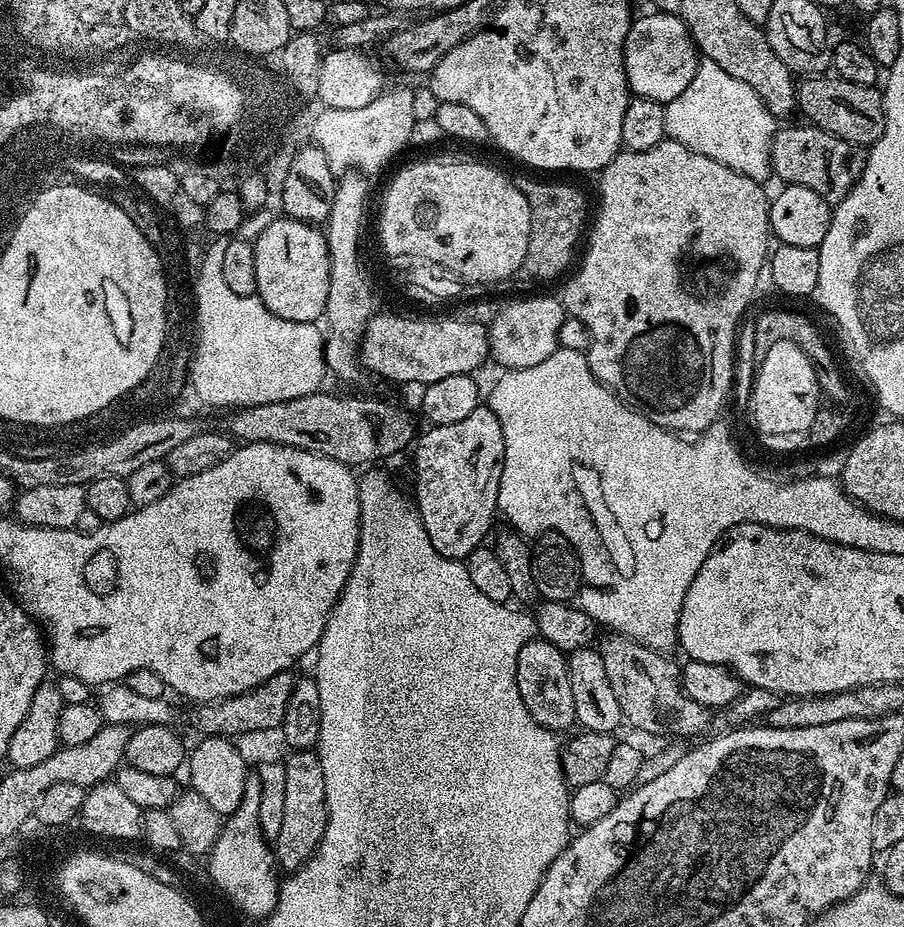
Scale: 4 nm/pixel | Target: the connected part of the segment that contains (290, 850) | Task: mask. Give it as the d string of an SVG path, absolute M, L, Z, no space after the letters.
M292 750L287 754L288 760L283 761L286 774L286 811L278 838L274 842L274 851L276 863L281 869L295 870L310 859L320 844L328 821L328 803L319 755L312 750Z

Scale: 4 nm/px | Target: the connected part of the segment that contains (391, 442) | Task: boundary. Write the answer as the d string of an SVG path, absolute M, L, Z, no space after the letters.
M317 390L305 396L293 396L273 404L256 404L253 408L241 408L233 411L232 416L222 425L223 431L233 441L251 442L253 444L285 444L326 458L342 462L349 466L368 464L371 460L384 460L417 439L418 427L408 412L403 412L396 404L387 404L384 400L367 400L364 396L335 396L332 392Z

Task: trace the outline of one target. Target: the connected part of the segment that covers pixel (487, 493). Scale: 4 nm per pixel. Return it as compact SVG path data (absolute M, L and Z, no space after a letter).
M487 406L475 408L467 418L461 418L450 426L432 426L429 432L421 431L415 441L416 453L412 456L412 472L416 475L416 496L414 507L420 513L422 526L426 526L426 534L430 538L430 546L451 560L467 561L468 556L476 548L485 543L484 540L493 531L492 519L498 516L499 482L502 481L504 469L504 439L502 438L502 422L498 422L498 414Z

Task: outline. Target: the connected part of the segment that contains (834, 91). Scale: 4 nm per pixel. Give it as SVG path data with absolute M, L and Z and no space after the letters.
M835 74L809 75L799 81L796 89L796 106L799 115L804 115L801 117L812 127L826 130L857 146L871 146L884 132L884 94L876 86L858 86Z

